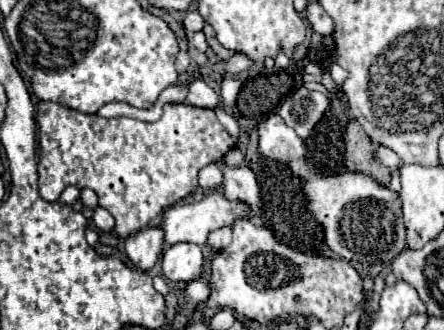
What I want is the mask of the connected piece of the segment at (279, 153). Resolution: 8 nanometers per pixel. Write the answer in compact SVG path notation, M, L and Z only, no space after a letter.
M278 114L266 118L260 126L260 154L276 160L276 162L290 162L302 158L302 140L300 136L284 124Z

